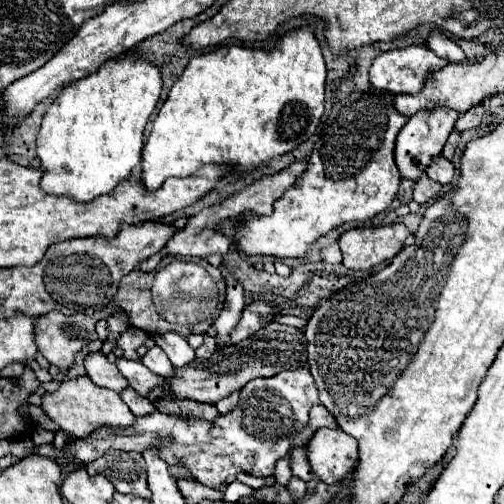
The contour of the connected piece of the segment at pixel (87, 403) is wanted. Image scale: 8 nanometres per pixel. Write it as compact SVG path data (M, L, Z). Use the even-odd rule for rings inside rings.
M88 376L64 380L56 392L46 392L42 396L42 410L50 420L54 420L66 434L70 434L74 438L86 438L88 434L92 434L94 430L100 430L104 426L126 428L136 420L136 416L130 412L130 408L122 402L120 394L96 386Z

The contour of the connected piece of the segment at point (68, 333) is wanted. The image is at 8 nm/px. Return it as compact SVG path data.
M100 312L92 316L42 314L36 318L36 346L50 364L68 370L74 364L74 354L98 338L94 324L100 318L104 318Z

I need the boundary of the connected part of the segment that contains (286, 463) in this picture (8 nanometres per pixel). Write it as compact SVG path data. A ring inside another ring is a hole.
M288 452L288 456L280 458L280 462L276 464L274 478L276 478L276 484L280 484L280 486L286 486L288 480L292 478L292 470L290 470L290 452Z

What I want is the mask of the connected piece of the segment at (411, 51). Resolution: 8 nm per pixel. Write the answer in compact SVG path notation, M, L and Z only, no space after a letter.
M428 46L394 48L380 54L370 68L370 82L374 88L394 94L420 92L428 74L444 68L448 62L440 60Z

